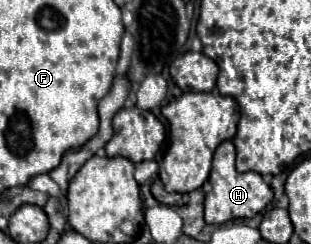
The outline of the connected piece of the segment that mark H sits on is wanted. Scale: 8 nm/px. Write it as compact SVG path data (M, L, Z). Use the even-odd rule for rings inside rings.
M223 141L213 155L213 169L209 175L211 191L205 195L205 221L213 225L223 225L233 219L251 219L273 199L271 187L263 181L259 173L237 173L235 169L235 145L233 141Z

